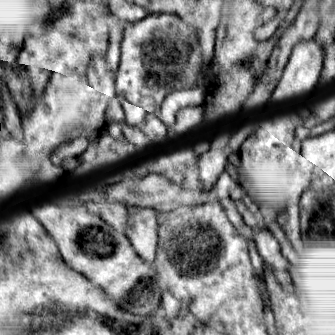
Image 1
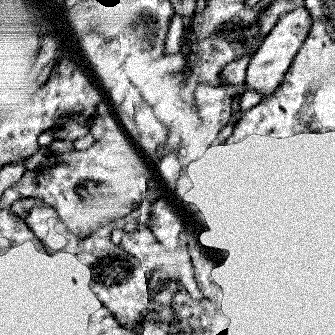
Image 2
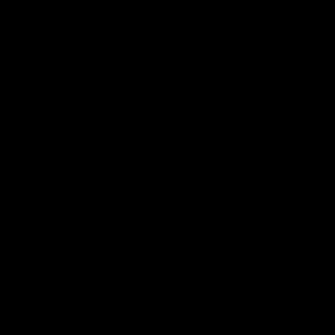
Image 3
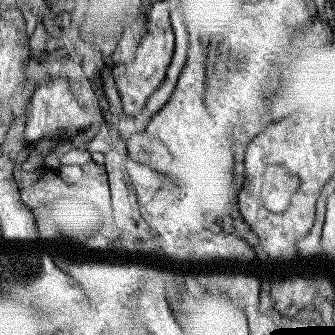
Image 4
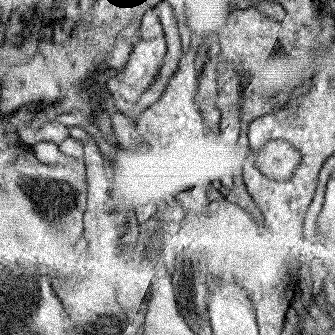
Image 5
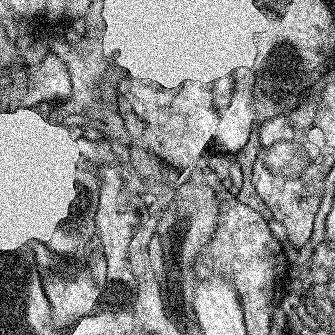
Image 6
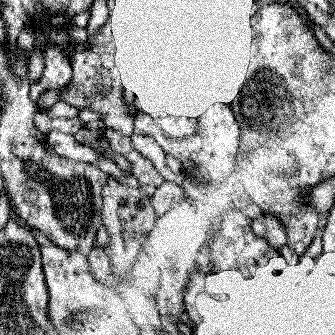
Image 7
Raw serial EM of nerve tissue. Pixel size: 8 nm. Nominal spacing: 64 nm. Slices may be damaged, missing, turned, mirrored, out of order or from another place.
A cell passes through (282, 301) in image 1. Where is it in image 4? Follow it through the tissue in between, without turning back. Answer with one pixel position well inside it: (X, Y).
(288, 291)

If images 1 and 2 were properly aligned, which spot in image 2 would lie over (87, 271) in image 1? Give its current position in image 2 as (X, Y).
(105, 298)

